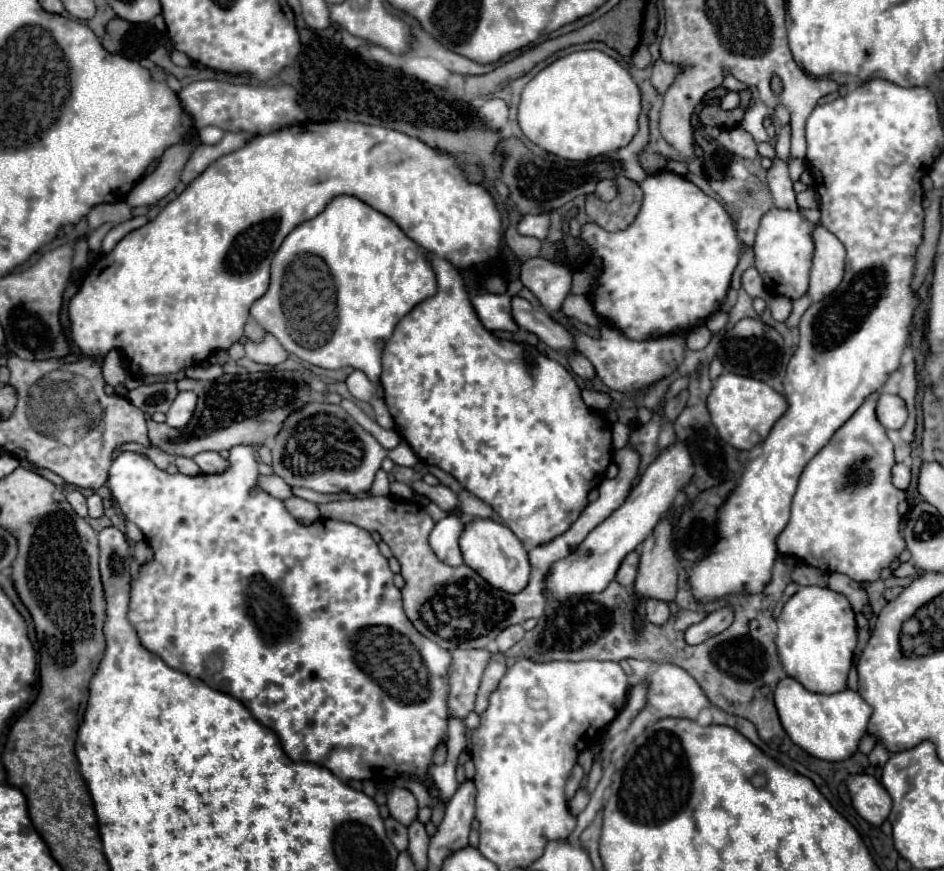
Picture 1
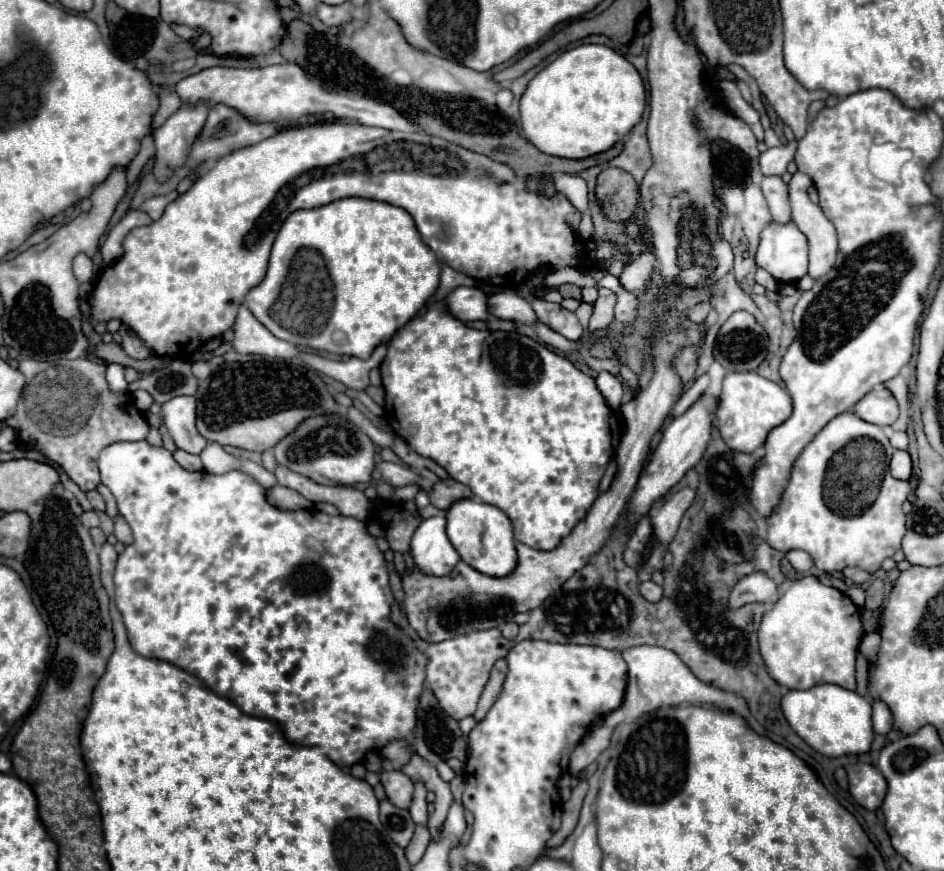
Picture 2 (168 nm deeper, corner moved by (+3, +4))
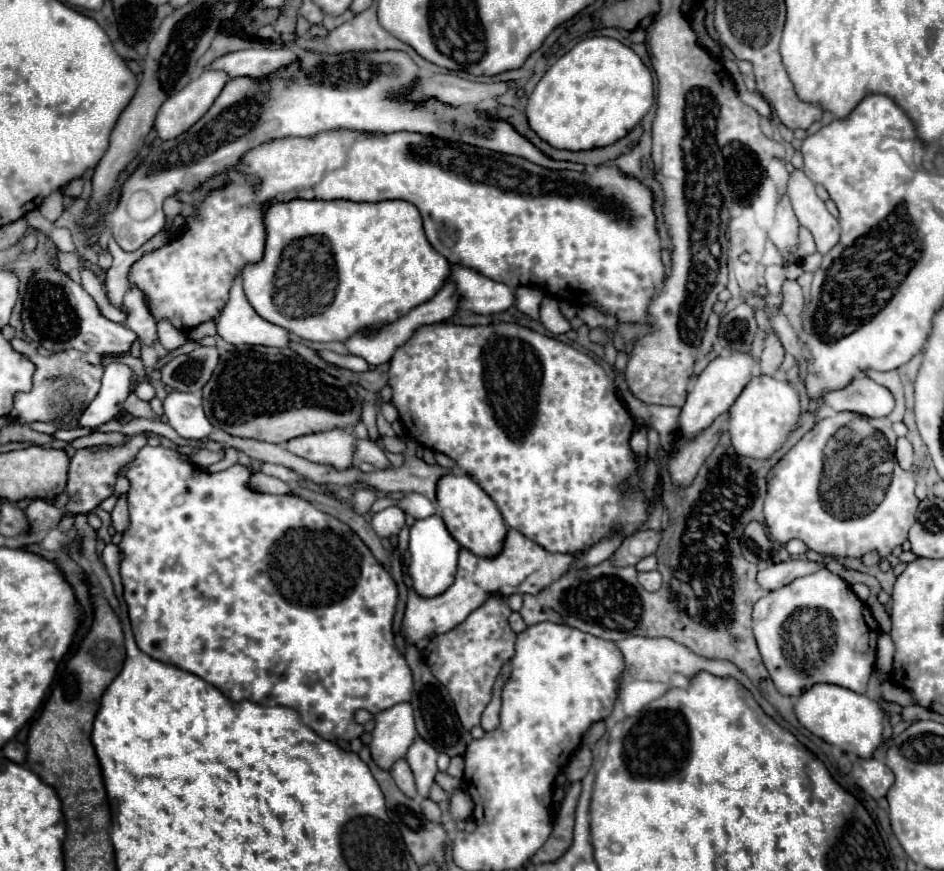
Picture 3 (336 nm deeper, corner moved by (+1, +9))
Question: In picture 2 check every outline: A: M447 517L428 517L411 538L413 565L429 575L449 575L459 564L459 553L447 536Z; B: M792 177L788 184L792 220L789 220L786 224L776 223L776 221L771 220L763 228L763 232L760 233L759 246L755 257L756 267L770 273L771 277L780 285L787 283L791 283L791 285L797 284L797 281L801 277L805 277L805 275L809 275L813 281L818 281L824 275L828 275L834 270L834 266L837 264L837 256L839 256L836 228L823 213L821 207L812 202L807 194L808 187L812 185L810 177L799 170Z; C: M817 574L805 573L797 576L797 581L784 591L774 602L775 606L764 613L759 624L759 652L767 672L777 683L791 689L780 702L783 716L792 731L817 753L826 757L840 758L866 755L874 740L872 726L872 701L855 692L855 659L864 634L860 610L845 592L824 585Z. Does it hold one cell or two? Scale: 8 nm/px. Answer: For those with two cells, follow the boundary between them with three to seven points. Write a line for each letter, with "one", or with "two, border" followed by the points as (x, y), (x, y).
A: one
B: two, border (792, 219), (807, 239), (808, 274)
C: two, border (791, 689), (806, 689), (817, 684), (832, 683), (854, 690)

